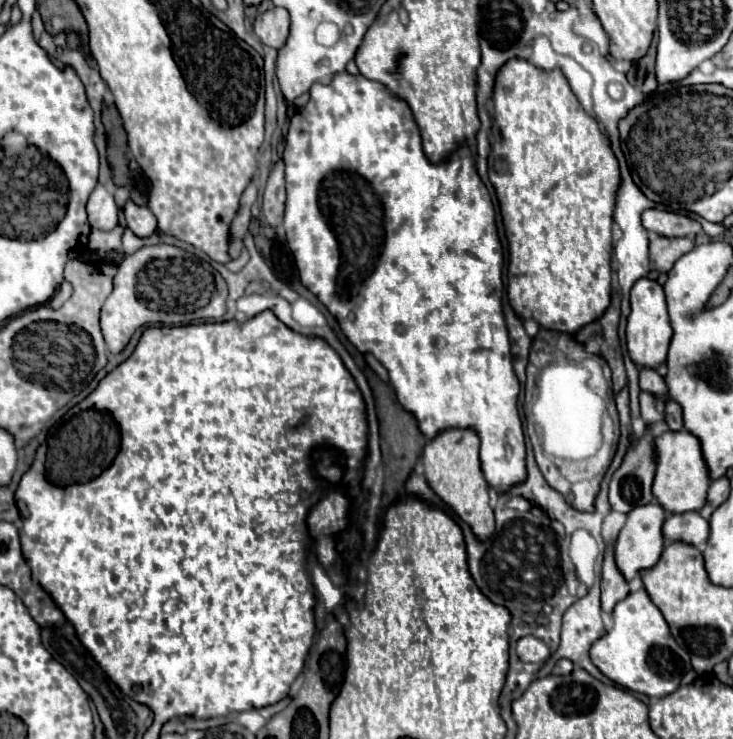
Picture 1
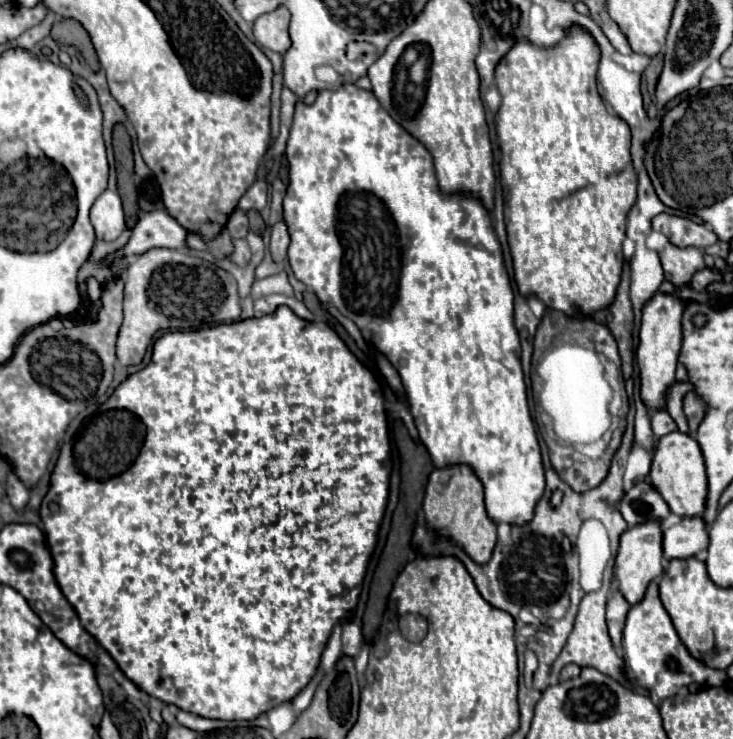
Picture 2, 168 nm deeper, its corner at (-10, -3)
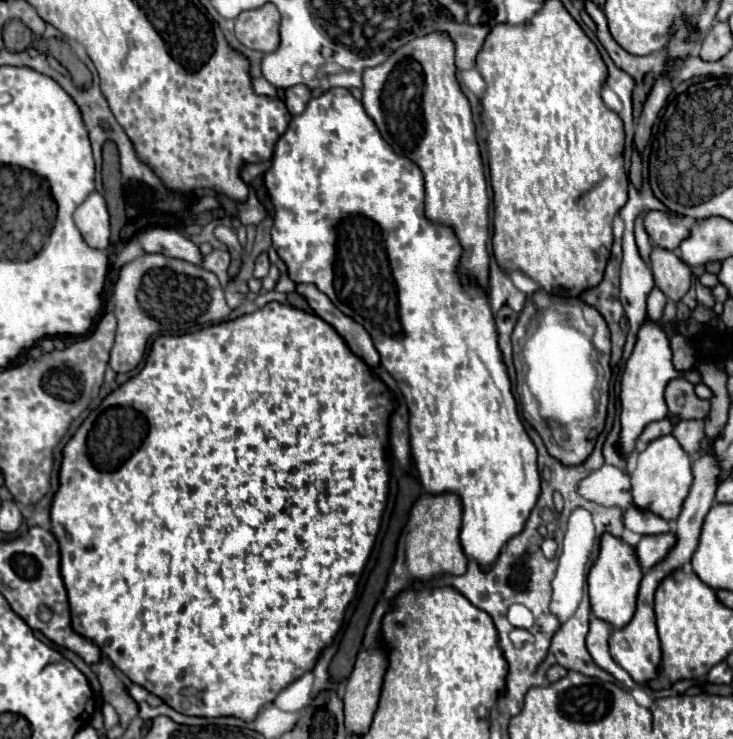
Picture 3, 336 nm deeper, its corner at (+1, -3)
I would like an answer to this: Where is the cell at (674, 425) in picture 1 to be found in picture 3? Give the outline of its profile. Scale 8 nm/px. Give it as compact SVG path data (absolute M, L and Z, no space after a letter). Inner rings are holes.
M678 376L666 386L666 404L670 414L682 416L686 420L690 418L704 420L710 412L710 402L700 400L694 394L694 386L684 376Z

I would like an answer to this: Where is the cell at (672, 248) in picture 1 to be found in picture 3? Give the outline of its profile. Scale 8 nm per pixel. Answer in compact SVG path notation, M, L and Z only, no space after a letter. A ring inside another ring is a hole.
M654 248L650 254L650 262L656 286L666 294L666 298L678 302L690 288L690 268L674 252L664 248Z

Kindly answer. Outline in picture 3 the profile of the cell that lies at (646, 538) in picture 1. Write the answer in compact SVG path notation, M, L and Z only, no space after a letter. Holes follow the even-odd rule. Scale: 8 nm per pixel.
M604 534L600 538L600 554L588 572L588 594L590 594L592 614L608 622L612 628L626 626L636 610L636 594L640 580L642 580L642 570L634 556L634 550L626 546L620 538Z

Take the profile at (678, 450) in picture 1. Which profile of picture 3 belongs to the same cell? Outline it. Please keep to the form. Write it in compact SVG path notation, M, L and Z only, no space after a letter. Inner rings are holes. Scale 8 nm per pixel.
M672 434L660 436L652 440L644 452L638 454L638 464L630 480L632 480L632 504L636 508L650 510L664 520L676 520L692 486L690 456L684 452L684 448Z

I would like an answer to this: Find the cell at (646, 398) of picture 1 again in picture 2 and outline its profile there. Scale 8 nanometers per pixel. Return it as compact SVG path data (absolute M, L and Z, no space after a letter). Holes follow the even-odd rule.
M663 408L651 412L651 426L653 426L655 438L661 438L661 436L677 430L675 420L673 420L673 418L667 414L667 410L663 410Z

